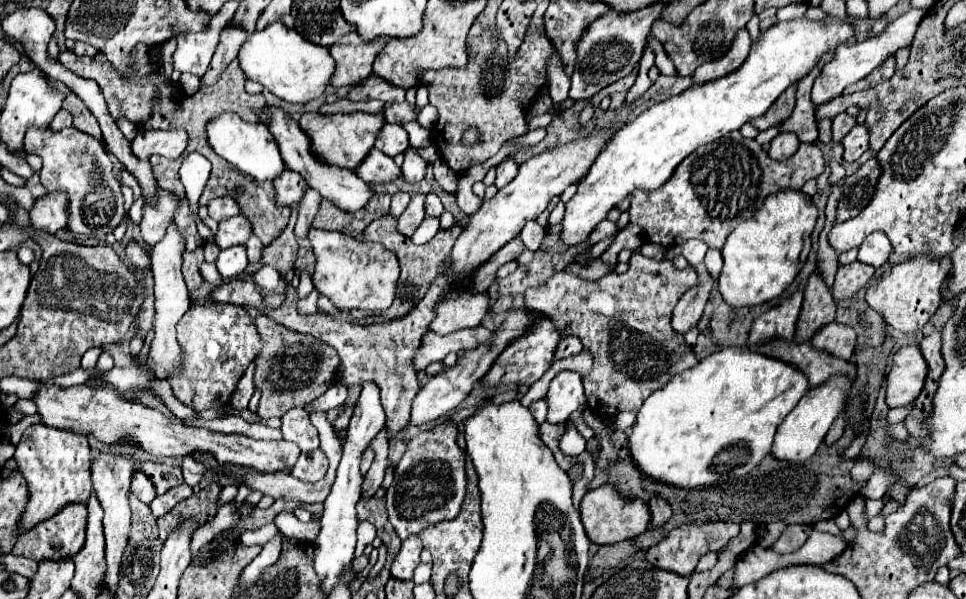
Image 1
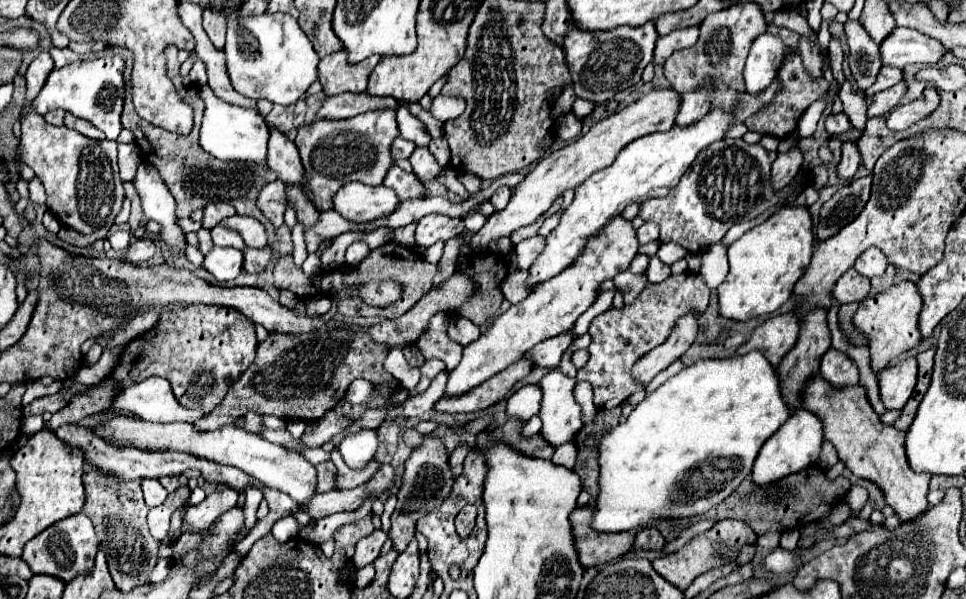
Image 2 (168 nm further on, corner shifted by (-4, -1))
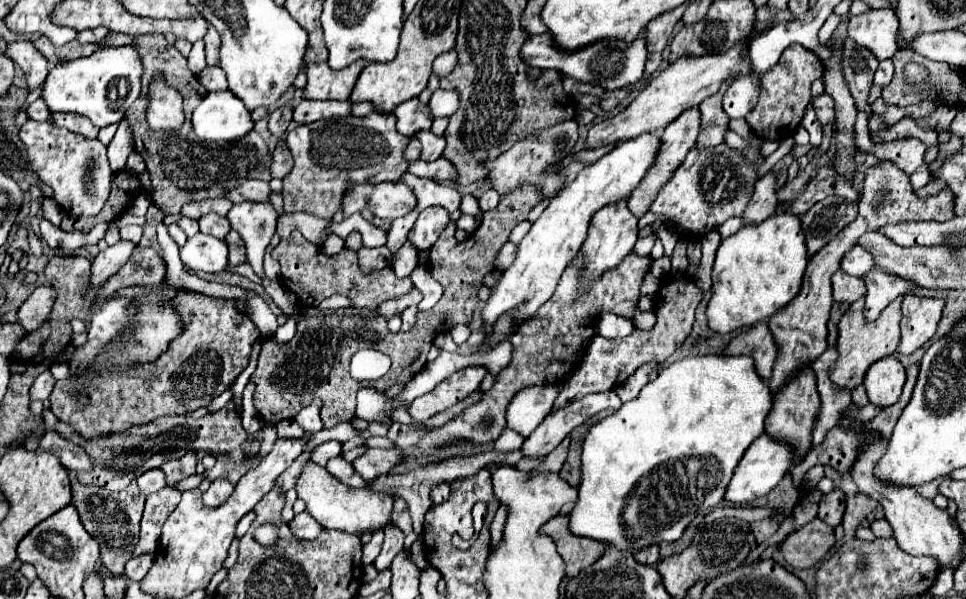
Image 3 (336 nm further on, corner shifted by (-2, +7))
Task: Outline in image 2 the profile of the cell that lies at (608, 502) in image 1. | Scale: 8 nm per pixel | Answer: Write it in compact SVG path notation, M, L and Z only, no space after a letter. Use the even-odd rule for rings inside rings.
M585 505L585 507L577 507L569 517L583 567L603 565L613 561L615 557L625 555L633 547L637 535L637 531L625 531L625 533L593 531L591 527L593 511L597 511L595 505Z

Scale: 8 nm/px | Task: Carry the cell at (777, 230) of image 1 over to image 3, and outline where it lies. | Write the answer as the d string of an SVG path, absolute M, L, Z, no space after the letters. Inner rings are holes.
M773 215L759 225L743 227L723 239L713 263L713 295L707 307L711 331L725 335L769 319L779 307L787 307L789 299L795 299L795 293L799 293L805 267L805 235L795 215Z

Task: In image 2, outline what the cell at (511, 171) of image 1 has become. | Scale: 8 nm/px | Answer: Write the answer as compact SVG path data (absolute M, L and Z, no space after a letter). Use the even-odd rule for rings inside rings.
M501 185L501 187L499 187L495 193L493 193L493 197L491 197L491 203L495 205L495 209L503 209L503 207L507 205L509 197L511 197L511 187L507 187L507 185Z

